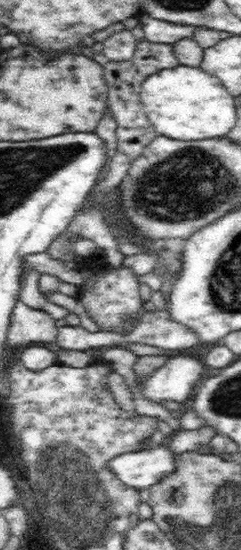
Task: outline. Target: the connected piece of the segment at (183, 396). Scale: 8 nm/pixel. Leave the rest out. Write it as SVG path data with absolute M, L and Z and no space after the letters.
M178 355L170 358L154 374L140 384L142 394L152 402L178 402L188 400L197 382L202 378L201 360Z

